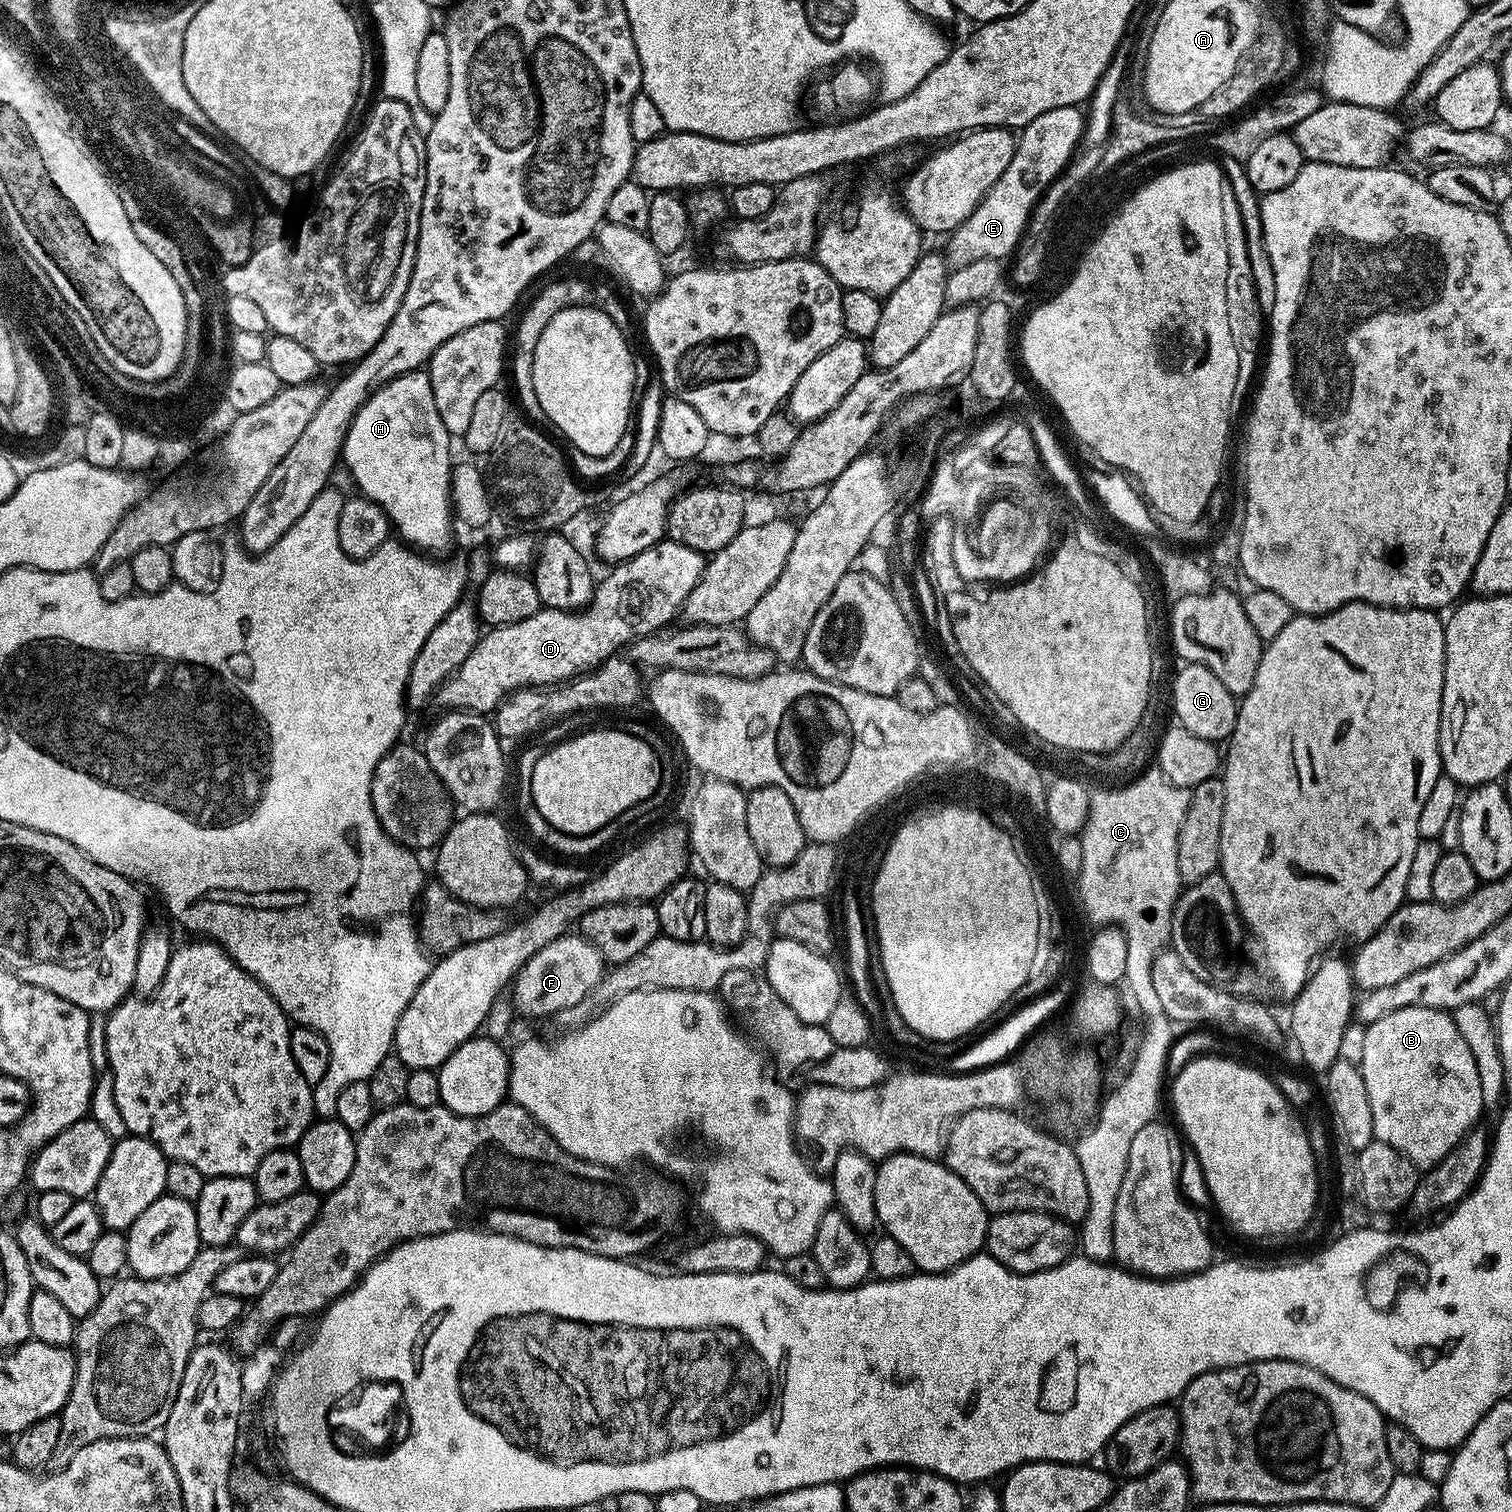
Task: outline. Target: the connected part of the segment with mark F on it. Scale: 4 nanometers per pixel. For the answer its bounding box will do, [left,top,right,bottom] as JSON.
[510,932,606,1017]

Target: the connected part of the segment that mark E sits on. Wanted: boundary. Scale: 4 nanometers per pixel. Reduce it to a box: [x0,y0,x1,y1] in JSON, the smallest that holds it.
[946,106,1086,268]

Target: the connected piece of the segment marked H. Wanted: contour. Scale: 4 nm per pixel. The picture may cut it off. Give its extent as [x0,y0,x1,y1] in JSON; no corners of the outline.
[342,370,454,554]

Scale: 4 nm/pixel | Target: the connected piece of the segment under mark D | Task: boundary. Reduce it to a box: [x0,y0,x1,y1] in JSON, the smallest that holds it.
[435,538,705,714]

